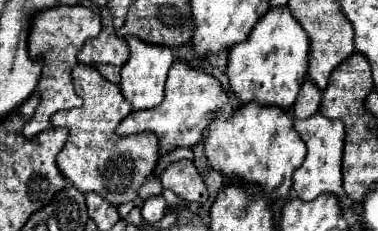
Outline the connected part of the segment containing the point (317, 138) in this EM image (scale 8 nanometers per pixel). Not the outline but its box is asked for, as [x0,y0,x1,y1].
[294,113,344,201]

